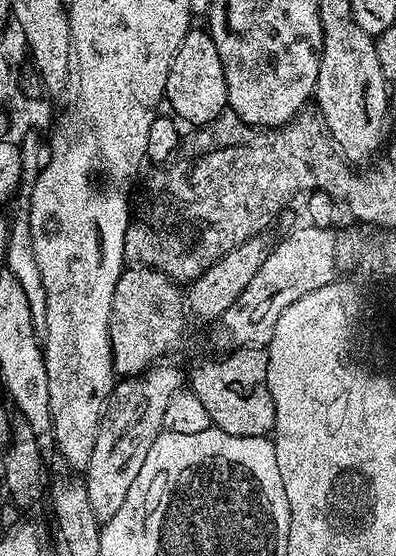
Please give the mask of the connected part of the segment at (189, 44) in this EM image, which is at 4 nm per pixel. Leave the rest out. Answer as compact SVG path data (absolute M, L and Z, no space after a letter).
M189 29L182 45L178 46L178 51L168 67L164 93L165 101L173 109L170 109L173 115L193 127L208 124L225 111L228 103L225 71L222 70L221 59L213 38L205 29Z

